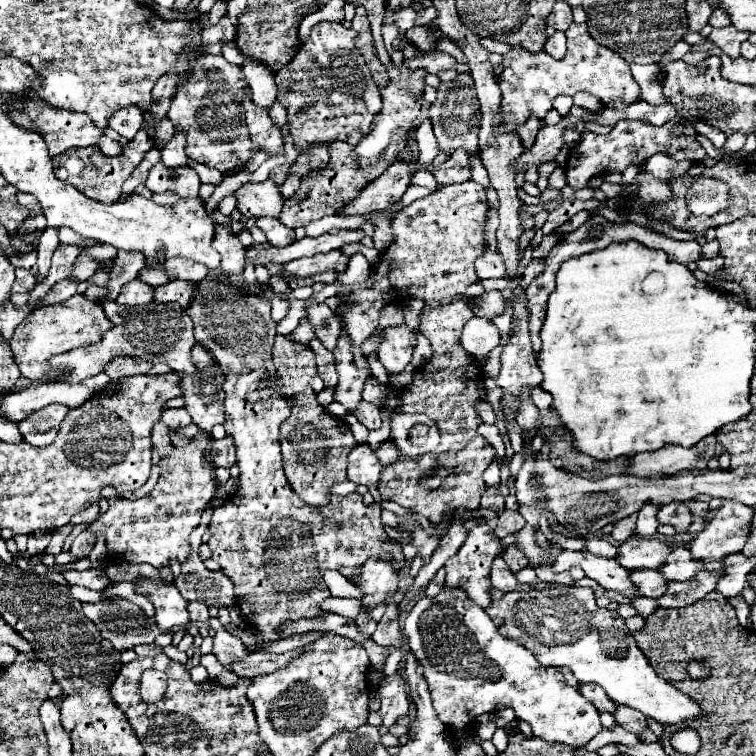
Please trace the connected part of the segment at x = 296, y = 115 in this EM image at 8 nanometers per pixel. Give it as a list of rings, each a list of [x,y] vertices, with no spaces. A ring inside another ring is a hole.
[[[320,22],[312,28],[310,38],[302,44],[296,58],[276,74],[278,102],[288,112],[288,130],[300,154],[316,144],[344,140],[358,144],[380,112],[382,98],[372,74],[354,46],[356,32],[336,22]],[[340,92],[352,96],[352,102],[340,102]]]

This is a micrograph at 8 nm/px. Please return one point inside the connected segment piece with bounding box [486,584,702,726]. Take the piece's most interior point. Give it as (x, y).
(562, 626)

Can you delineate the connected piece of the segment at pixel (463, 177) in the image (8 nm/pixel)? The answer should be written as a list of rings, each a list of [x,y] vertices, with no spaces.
[[[448,158],[446,162],[442,162],[440,166],[430,164],[430,166],[426,166],[426,170],[436,176],[436,180],[438,180],[440,186],[462,184],[462,182],[466,182],[466,180],[470,178],[470,168],[468,168],[466,164],[464,164],[464,166],[458,164],[458,162],[454,162],[454,160],[450,160],[450,158]]]

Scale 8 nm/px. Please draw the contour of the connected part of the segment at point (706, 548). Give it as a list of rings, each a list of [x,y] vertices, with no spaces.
[[[726,500],[716,512],[712,512],[704,530],[696,534],[694,542],[690,544],[692,560],[712,562],[722,560],[724,554],[742,552],[752,514],[754,508],[744,506],[742,502]]]

